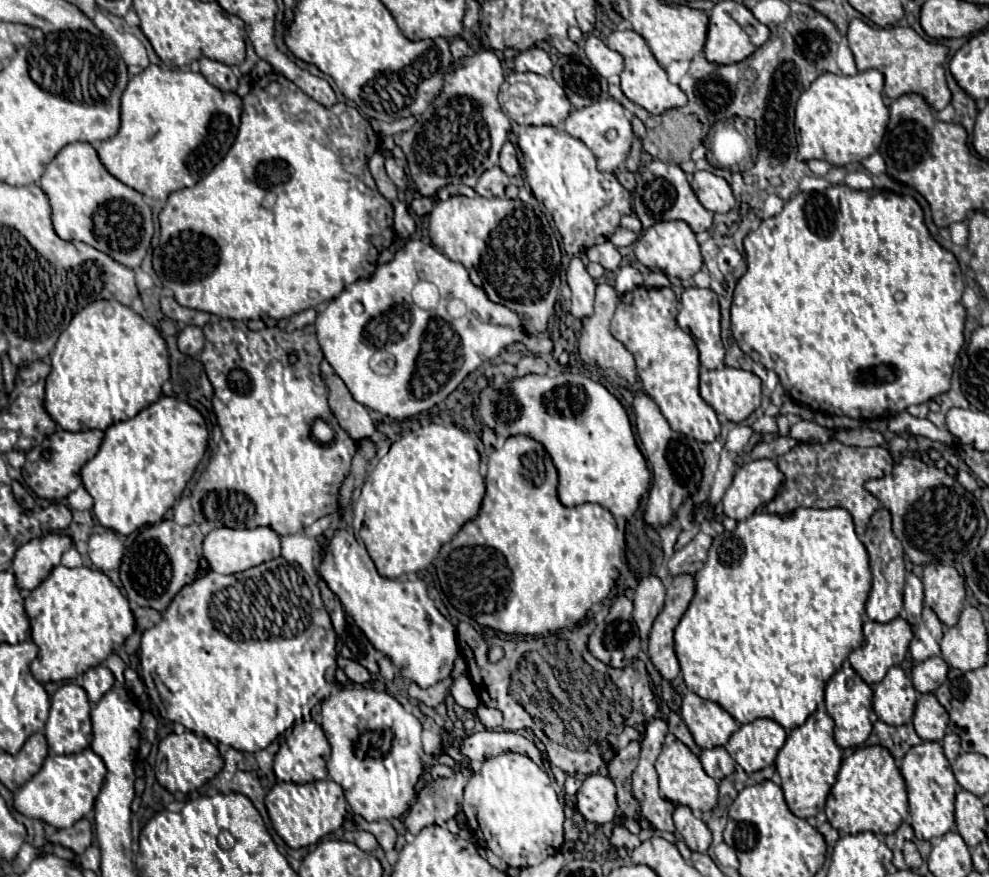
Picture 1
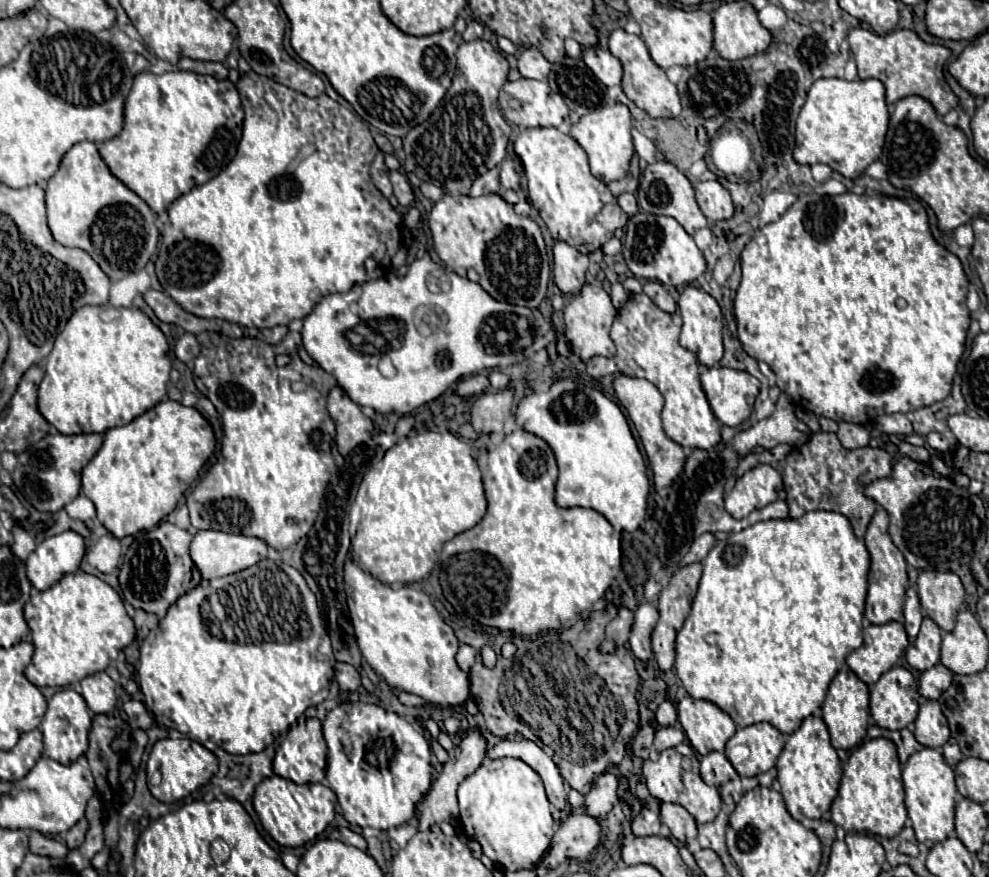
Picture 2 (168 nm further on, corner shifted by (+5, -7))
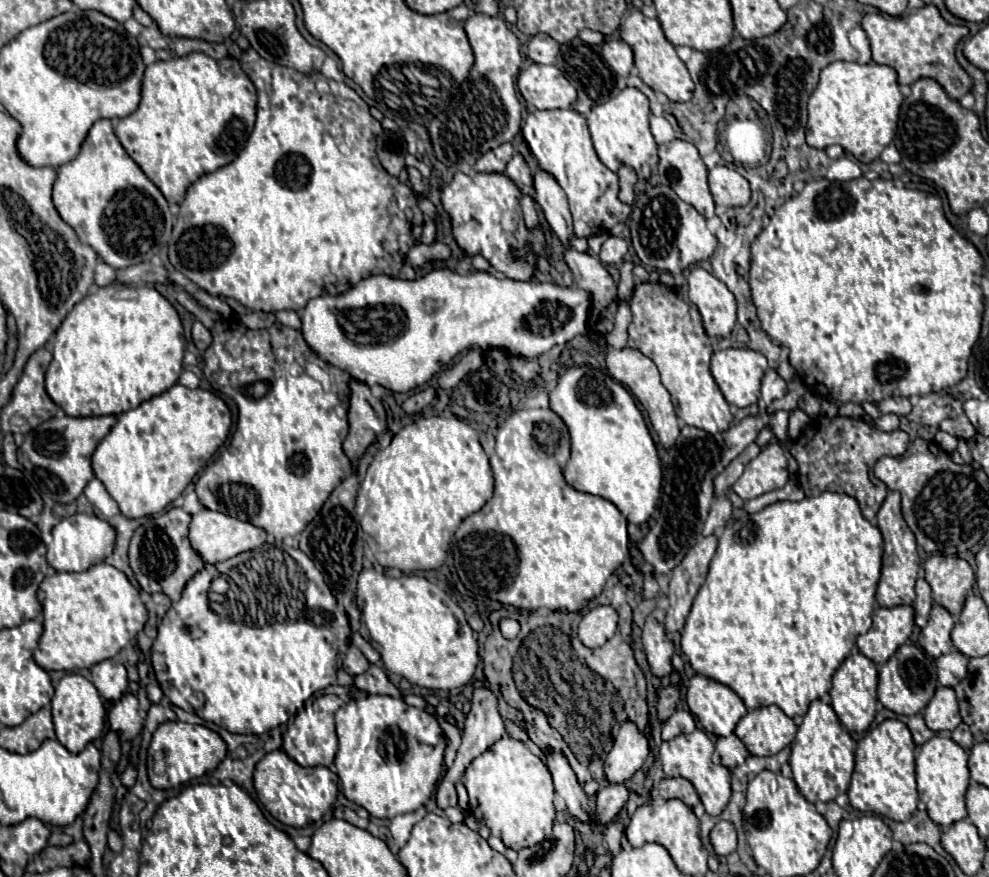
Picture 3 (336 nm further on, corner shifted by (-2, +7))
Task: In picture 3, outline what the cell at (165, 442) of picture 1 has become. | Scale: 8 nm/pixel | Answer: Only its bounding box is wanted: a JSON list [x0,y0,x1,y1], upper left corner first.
[92,384,232,518]

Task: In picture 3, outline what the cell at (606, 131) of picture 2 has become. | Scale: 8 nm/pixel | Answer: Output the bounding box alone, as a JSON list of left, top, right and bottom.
[586,88,658,180]

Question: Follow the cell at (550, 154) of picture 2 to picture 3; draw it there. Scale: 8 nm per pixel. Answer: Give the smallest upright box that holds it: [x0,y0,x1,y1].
[522,104,632,236]

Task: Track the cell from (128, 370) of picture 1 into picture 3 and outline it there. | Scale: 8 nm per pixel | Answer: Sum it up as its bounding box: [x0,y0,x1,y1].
[46,286,186,416]

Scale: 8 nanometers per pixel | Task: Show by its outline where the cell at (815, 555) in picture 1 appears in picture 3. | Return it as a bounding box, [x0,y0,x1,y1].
[682,492,882,716]

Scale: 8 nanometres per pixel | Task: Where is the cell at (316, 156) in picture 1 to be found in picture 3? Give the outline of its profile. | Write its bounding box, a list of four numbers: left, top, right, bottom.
[168,48,422,312]

